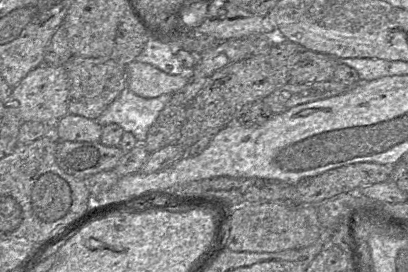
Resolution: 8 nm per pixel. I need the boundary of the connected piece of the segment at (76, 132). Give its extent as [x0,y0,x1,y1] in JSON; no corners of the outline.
[54,113,102,142]

